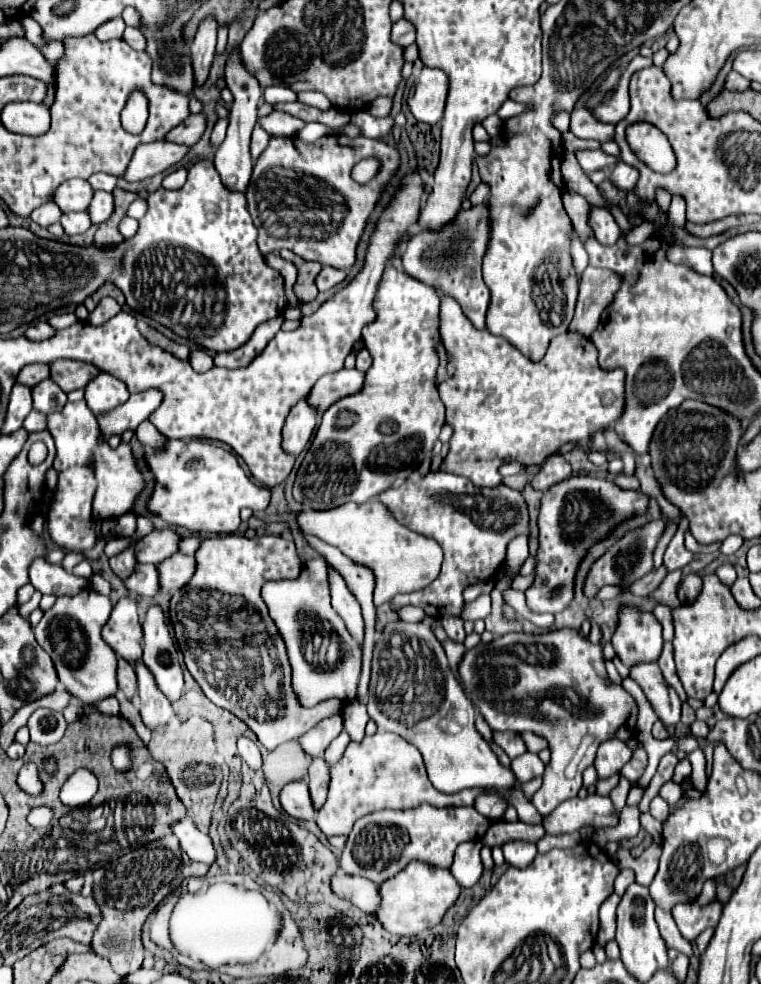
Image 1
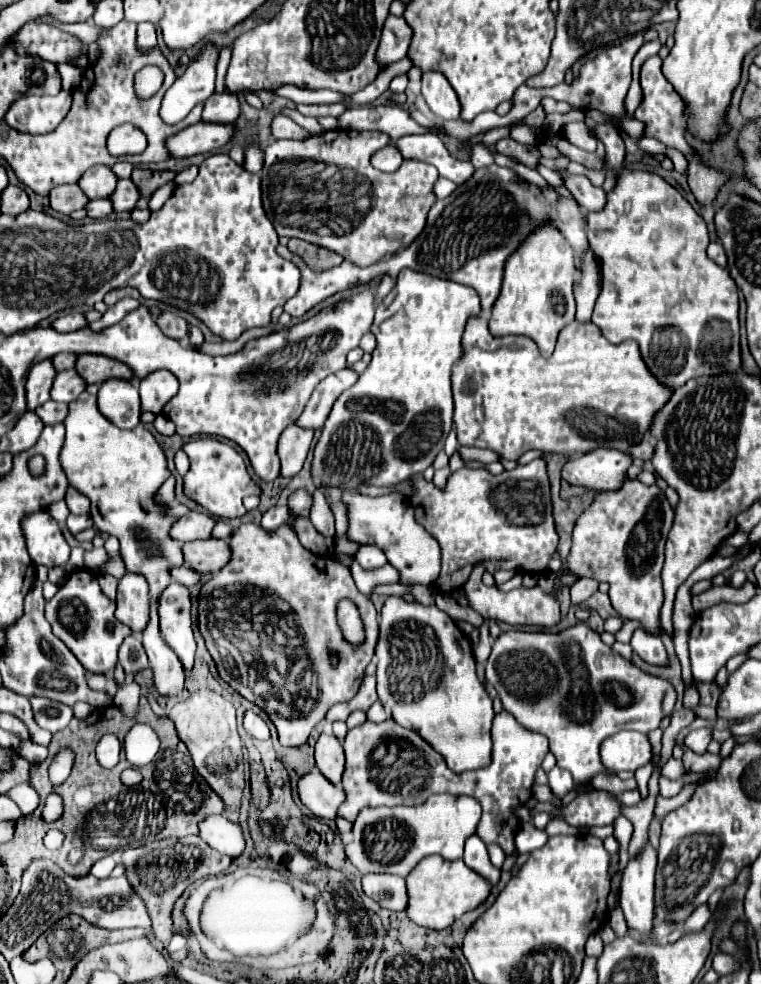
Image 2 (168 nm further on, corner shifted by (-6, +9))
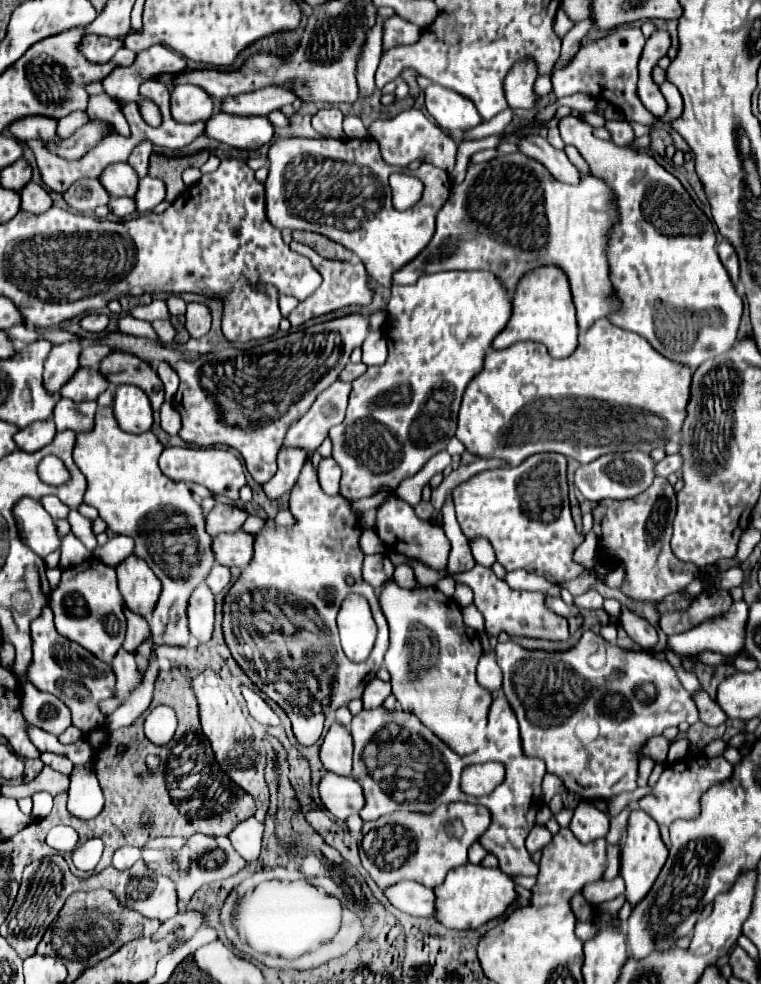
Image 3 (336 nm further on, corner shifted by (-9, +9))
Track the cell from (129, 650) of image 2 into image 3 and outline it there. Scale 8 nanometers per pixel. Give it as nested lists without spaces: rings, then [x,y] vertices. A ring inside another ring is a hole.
[[[124,606],[124,614],[126,614],[126,620],[128,620],[128,632],[126,632],[124,648],[130,654],[138,654],[136,648],[144,642],[144,638],[148,634],[148,620],[142,618],[142,616],[132,614],[126,606]]]

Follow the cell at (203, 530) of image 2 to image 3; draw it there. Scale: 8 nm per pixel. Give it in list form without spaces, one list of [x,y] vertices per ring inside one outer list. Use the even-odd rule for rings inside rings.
[[[218,502],[208,514],[206,514],[206,530],[208,534],[222,534],[222,532],[236,532],[246,520],[246,512],[236,508],[230,502]]]

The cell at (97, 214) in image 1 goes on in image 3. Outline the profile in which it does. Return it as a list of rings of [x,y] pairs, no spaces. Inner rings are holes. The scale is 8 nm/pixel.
[[[150,176],[140,178],[140,186],[134,194],[136,210],[138,212],[150,212],[154,206],[158,206],[164,200],[164,194],[166,194],[166,188],[164,188],[162,180],[150,178]]]

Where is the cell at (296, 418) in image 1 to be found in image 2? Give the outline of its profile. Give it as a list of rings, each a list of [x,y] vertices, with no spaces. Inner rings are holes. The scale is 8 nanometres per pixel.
[[[295,424],[285,428],[285,434],[281,434],[279,446],[277,446],[277,454],[281,460],[281,476],[293,478],[295,474],[299,474],[307,458],[311,440],[313,440],[311,430],[301,430]]]

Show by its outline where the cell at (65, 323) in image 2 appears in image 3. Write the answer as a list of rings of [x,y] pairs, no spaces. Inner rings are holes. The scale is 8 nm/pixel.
[[[86,314],[82,320],[80,320],[80,328],[82,330],[88,330],[88,332],[104,332],[108,326],[108,316],[98,316],[98,314]]]

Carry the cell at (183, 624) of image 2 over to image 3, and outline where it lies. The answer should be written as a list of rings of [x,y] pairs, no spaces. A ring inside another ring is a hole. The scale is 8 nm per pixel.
[[[200,584],[188,598],[188,632],[196,640],[210,640],[214,624],[214,594]]]

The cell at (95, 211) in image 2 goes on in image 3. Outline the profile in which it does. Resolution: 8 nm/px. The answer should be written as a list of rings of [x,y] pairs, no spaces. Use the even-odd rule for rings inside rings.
[[[110,198],[110,210],[114,216],[118,218],[124,218],[124,216],[130,216],[136,212],[136,204],[132,198]]]

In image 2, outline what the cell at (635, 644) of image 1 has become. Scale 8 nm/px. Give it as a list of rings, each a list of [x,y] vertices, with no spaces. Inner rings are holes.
[[[629,480],[619,492],[595,494],[591,506],[577,518],[567,566],[579,578],[609,582],[609,598],[619,616],[639,620],[647,632],[657,634],[663,602],[663,548],[671,524],[673,508],[665,492],[659,486]]]

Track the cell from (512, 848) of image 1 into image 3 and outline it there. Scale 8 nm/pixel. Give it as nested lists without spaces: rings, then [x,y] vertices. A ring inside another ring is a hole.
[[[534,826],[526,838],[526,848],[530,854],[538,852],[538,850],[532,850],[532,844],[540,844],[540,850],[552,840],[552,834],[546,830],[546,826]]]

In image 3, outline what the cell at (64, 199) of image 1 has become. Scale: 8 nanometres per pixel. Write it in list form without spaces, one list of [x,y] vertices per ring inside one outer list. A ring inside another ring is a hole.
[[[124,162],[106,166],[98,176],[98,180],[108,190],[110,196],[132,196],[138,186],[136,172]]]

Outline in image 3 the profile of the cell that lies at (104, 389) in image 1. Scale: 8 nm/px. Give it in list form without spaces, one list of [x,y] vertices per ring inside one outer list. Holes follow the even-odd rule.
[[[128,384],[118,386],[116,394],[114,394],[112,410],[114,410],[114,418],[116,418],[118,426],[124,432],[142,434],[142,432],[150,430],[150,426],[152,426],[150,400],[136,386],[128,386]]]

